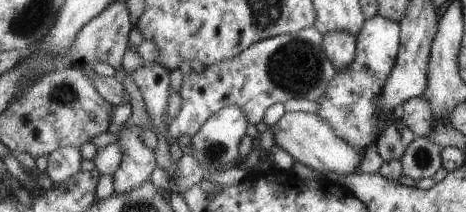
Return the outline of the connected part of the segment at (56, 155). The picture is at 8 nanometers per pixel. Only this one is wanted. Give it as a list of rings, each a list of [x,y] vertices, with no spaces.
[[[64,146],[49,155],[45,173],[55,184],[64,183],[81,172],[81,165],[83,165],[83,155],[80,149]]]

